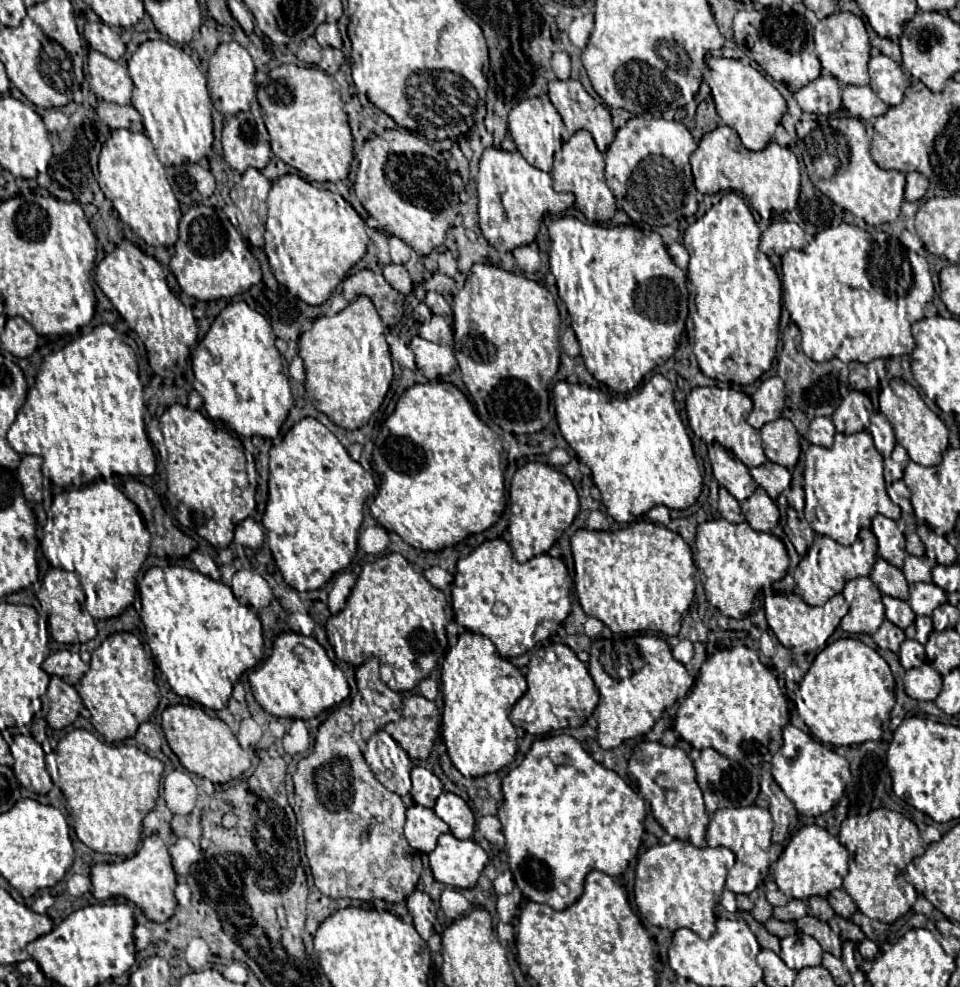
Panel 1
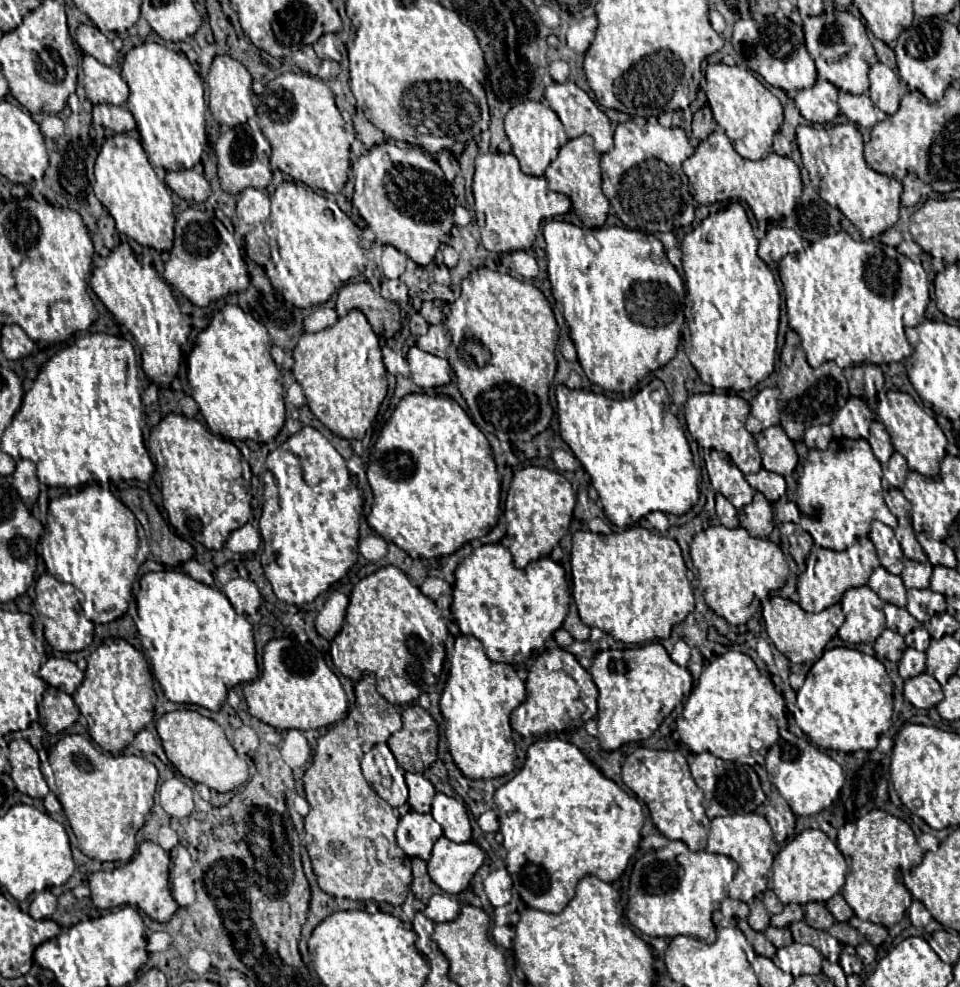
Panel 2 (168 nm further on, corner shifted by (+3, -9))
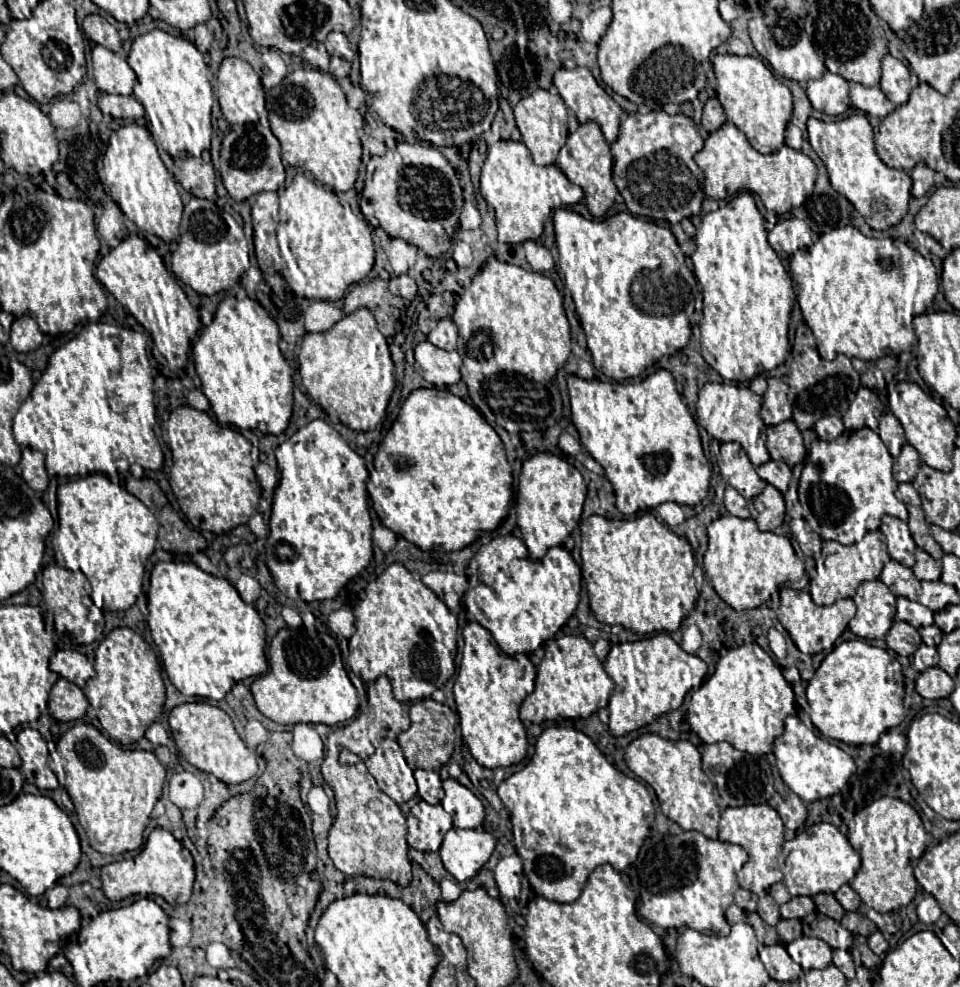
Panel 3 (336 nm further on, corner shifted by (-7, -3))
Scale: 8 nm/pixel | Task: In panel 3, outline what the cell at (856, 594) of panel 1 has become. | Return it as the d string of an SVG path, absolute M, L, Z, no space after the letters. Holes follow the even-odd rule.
M870 580L860 584L854 602L858 606L856 616L850 620L850 630L858 636L858 638L884 638L888 634L888 628L894 624L896 620L896 596L890 592L890 588L886 584L882 584L880 580Z

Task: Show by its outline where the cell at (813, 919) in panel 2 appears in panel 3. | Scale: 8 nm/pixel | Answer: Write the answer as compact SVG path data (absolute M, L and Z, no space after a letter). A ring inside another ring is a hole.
M816 894L814 896L814 904L816 904L816 908L822 912L822 914L826 914L826 916L830 916L830 918L834 918L834 920L842 920L842 916L844 916L844 908L840 906L840 902L834 898L834 894Z

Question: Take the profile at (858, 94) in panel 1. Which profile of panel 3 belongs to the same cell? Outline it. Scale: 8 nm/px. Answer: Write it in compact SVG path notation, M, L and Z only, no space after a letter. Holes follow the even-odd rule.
M852 84L850 88L850 100L852 104L862 110L868 116L876 116L876 118L884 118L888 116L896 106L884 96L884 92L874 86L874 88L866 88L862 84Z

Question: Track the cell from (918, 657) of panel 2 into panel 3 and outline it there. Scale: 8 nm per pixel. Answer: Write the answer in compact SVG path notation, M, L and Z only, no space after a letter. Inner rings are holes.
M922 644L922 646L914 652L914 656L912 656L912 668L914 668L916 672L924 672L926 668L936 666L936 664L938 664L938 652L936 652L936 648L932 648L932 646Z

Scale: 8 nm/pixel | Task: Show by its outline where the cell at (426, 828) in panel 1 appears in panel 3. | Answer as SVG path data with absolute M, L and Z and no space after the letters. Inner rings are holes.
M420 800L408 812L408 846L422 850L422 852L438 852L442 838L450 828L452 828L452 816L448 816L448 812L444 812L444 808L440 804L432 806L432 804Z

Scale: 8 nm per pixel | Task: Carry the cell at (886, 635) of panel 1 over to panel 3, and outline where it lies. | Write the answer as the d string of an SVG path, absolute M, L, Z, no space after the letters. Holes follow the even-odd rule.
M896 620L886 634L886 644L890 650L894 650L900 656L912 656L916 648L922 644L922 638L914 626Z

